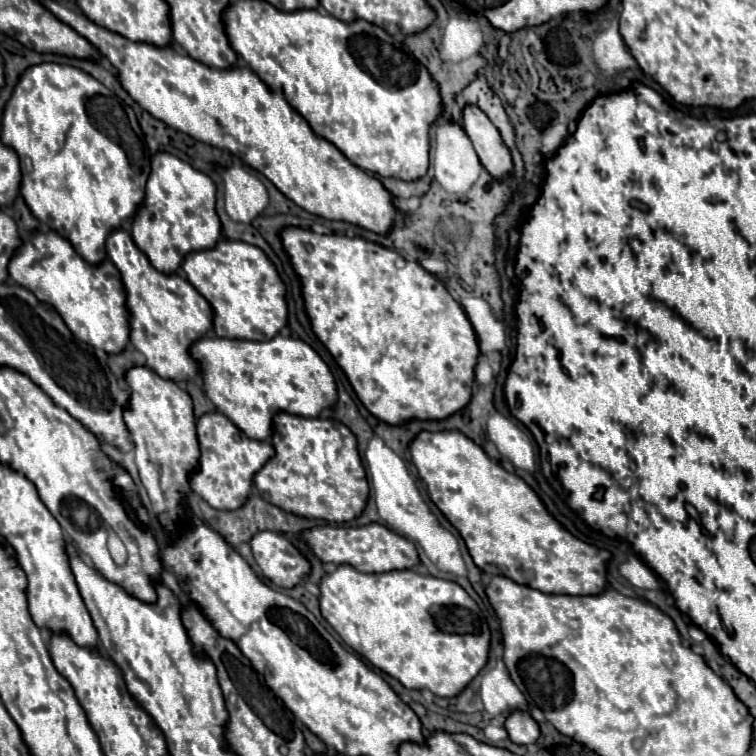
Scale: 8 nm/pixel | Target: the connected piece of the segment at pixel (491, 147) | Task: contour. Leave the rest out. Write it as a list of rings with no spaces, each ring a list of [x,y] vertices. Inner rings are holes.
[[[469,105],[463,111],[463,119],[465,119],[465,133],[469,135],[481,165],[499,181],[507,179],[511,175],[513,169],[513,159],[511,159],[511,151],[507,149],[507,145],[501,139],[501,133],[497,131],[497,127],[489,121],[489,117]]]

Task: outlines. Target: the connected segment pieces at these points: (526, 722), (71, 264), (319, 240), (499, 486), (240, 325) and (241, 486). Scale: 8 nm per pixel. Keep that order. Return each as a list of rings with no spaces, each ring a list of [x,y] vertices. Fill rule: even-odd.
[[[513,711],[505,721],[505,729],[507,729],[511,741],[517,745],[535,743],[539,737],[537,721],[525,711]]]
[[[55,231],[49,233],[35,233],[33,235],[33,245],[27,239],[23,247],[17,249],[17,253],[13,255],[11,263],[9,263],[9,275],[13,281],[17,281],[19,285],[23,285],[25,289],[33,291],[37,295],[37,299],[45,299],[45,303],[53,303],[53,307],[57,307],[57,313],[61,315],[61,319],[65,319],[65,325],[73,331],[73,335],[77,335],[77,339],[89,343],[91,347],[103,349],[105,353],[121,353],[127,343],[129,343],[129,311],[127,311],[127,293],[121,281],[121,273],[117,271],[117,267],[107,259],[101,265],[91,265],[85,259],[81,259],[75,249],[71,247],[71,243],[67,239],[63,239],[61,235],[57,235]]]
[[[287,227],[287,229],[281,231],[281,241],[283,241],[285,251],[291,255],[291,263],[295,267],[295,271],[303,279],[305,307],[307,307],[315,335],[331,351],[331,355],[335,357],[339,367],[345,371],[347,379],[351,381],[357,397],[367,407],[367,411],[371,411],[377,419],[381,419],[389,425],[401,425],[401,423],[407,423],[409,419],[421,419],[421,421],[447,419],[453,413],[461,411],[471,401],[471,391],[473,391],[473,381],[475,381],[475,365],[477,365],[477,357],[479,357],[477,337],[475,337],[475,331],[473,331],[465,311],[449,295],[449,291],[445,289],[445,285],[439,279],[435,279],[431,273],[427,273],[417,261],[407,261],[399,253],[395,253],[395,251],[391,251],[391,249],[379,245],[379,243],[363,241],[359,237],[349,239],[345,235],[317,235],[313,231],[305,231],[305,229],[299,229],[299,227]]]
[[[423,431],[411,443],[411,457],[417,465],[419,477],[427,485],[429,497],[441,509],[441,513],[457,527],[475,565],[481,571],[487,571],[489,575],[505,575],[515,583],[529,585],[533,589],[553,595],[599,595],[605,591],[607,563],[611,559],[611,553],[573,537],[561,523],[555,521],[555,517],[551,517],[539,495],[521,477],[517,477],[515,473],[507,473],[461,431]]]
[[[223,239],[217,243],[217,247],[207,251],[195,251],[185,257],[183,271],[191,285],[211,303],[215,321],[213,321],[213,333],[217,337],[227,339],[249,339],[249,341],[261,341],[261,339],[273,339],[285,325],[287,325],[287,301],[285,301],[285,283],[277,273],[275,263],[255,245],[241,243],[241,241],[229,241]]]
[[[205,413],[197,421],[197,437],[201,447],[201,471],[191,475],[191,489],[199,493],[211,507],[221,511],[233,511],[245,505],[255,473],[275,455],[273,445],[267,441],[249,439],[223,415],[223,413]],[[239,437],[239,439],[237,439]]]

